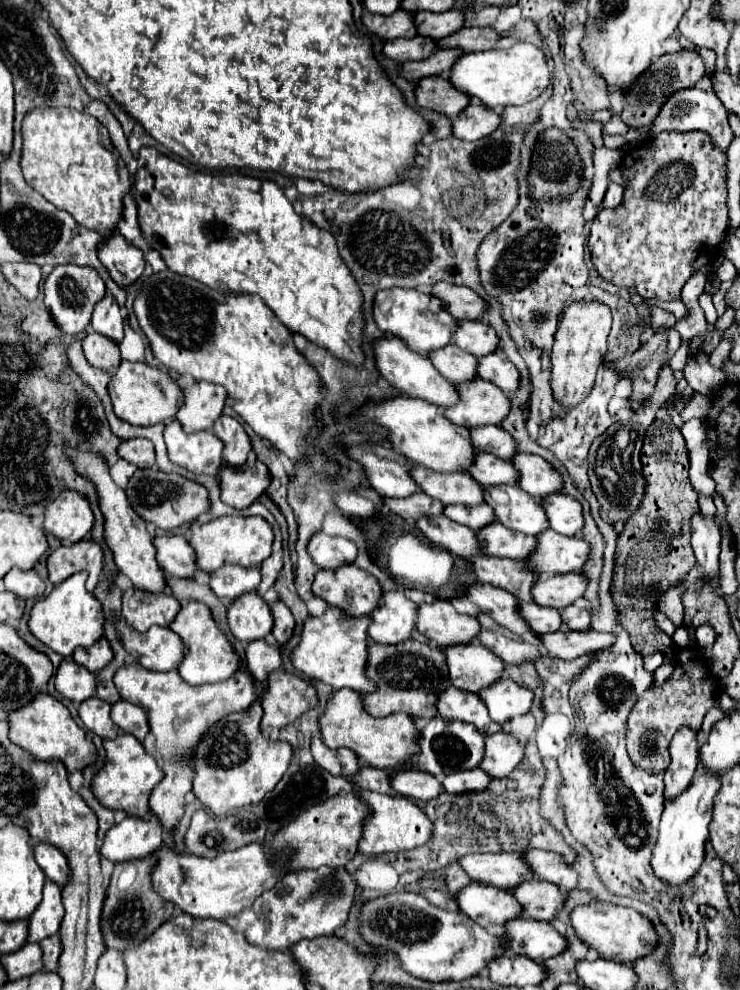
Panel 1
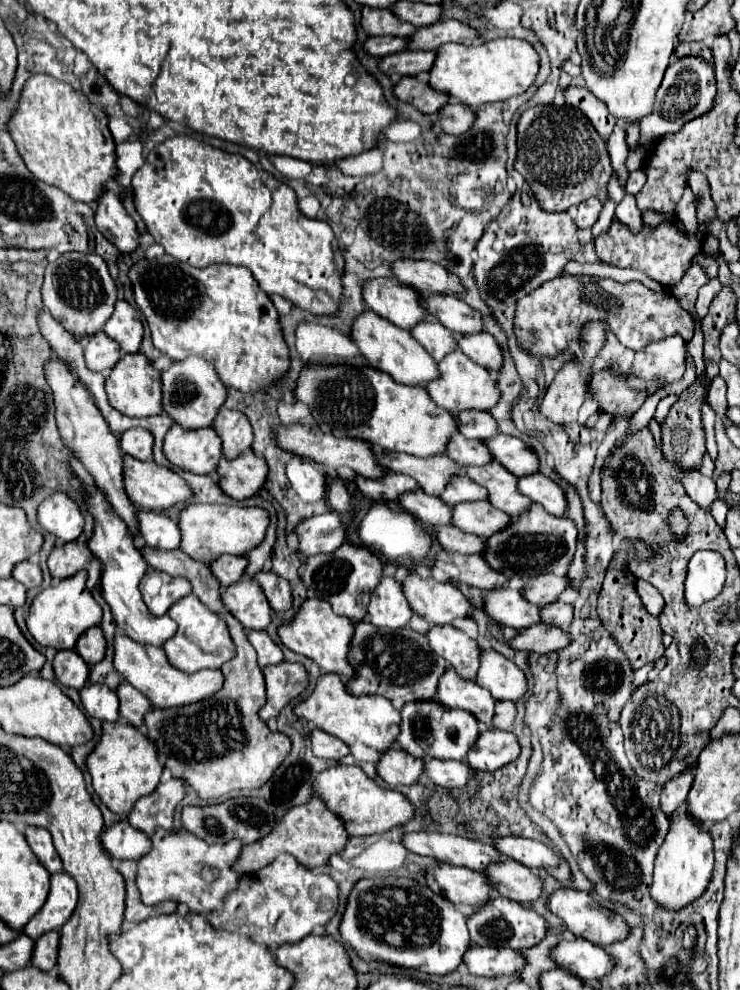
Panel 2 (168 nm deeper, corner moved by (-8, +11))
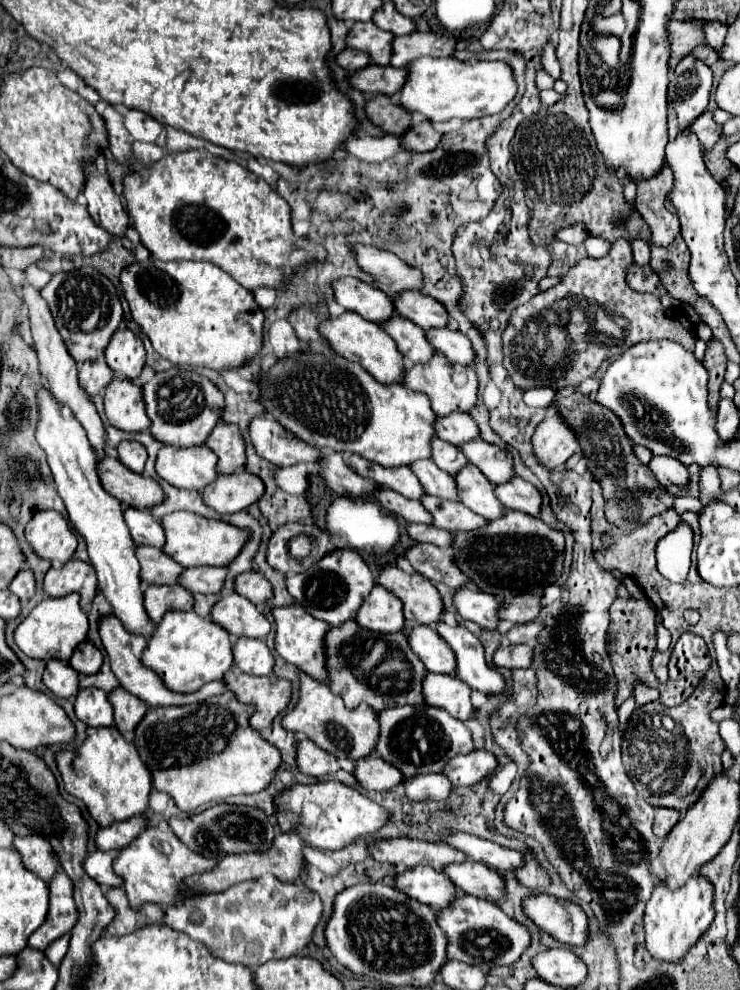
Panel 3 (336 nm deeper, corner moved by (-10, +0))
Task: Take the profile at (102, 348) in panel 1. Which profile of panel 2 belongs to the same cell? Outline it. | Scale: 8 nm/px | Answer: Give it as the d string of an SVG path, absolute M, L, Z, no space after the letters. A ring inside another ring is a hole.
M100 331L96 337L90 337L90 343L84 349L84 357L86 365L92 371L108 373L120 359L120 347L116 341L108 341L108 337L104 337L104 331Z

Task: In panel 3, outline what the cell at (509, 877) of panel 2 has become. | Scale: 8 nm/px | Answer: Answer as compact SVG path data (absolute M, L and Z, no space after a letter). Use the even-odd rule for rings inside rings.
M464 860L462 864L448 864L442 874L464 894L494 902L504 896L504 880L496 870L484 868L484 864Z

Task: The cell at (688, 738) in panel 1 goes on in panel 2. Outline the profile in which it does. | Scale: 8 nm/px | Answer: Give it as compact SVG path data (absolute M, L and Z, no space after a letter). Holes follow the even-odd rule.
M690 769L680 773L680 777L672 777L672 781L668 781L664 785L660 805L666 815L672 815L686 801L690 785L692 785L692 771Z

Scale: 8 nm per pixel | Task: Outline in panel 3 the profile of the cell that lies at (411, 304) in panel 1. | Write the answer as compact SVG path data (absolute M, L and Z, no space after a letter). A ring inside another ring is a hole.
M338 278L332 284L334 298L344 310L352 310L360 314L362 318L382 324L390 316L394 316L394 304L390 296L386 296L382 290L376 290L374 286L358 280L358 278Z

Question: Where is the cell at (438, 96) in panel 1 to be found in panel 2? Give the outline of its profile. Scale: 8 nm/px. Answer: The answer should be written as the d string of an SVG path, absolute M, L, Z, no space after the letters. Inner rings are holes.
M416 77L400 79L394 87L394 95L400 97L402 101L412 103L426 115L438 113L448 103L448 97L444 97L444 93L436 93L436 89L428 89L428 83L422 83Z

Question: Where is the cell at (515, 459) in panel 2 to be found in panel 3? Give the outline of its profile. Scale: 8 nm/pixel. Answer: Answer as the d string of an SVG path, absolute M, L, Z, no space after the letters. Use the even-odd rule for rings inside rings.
M470 440L466 444L458 444L462 454L470 460L470 464L478 466L484 476L492 484L504 484L514 476L512 456L508 450L500 450L500 446L488 444L486 440Z

